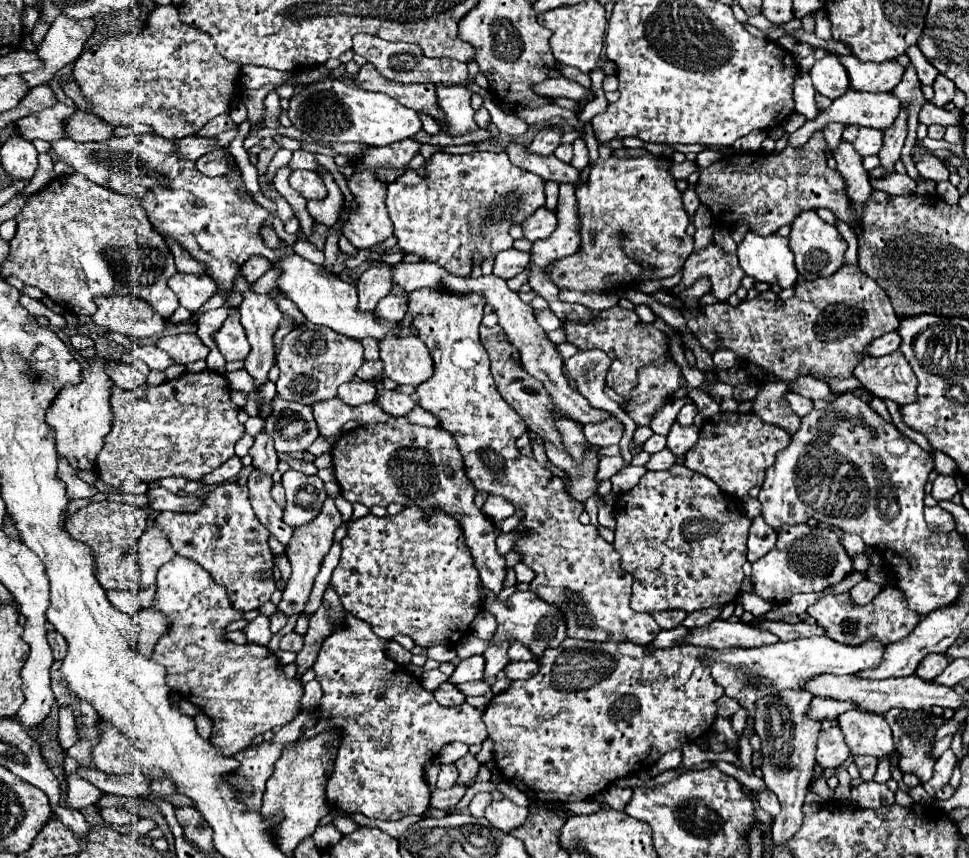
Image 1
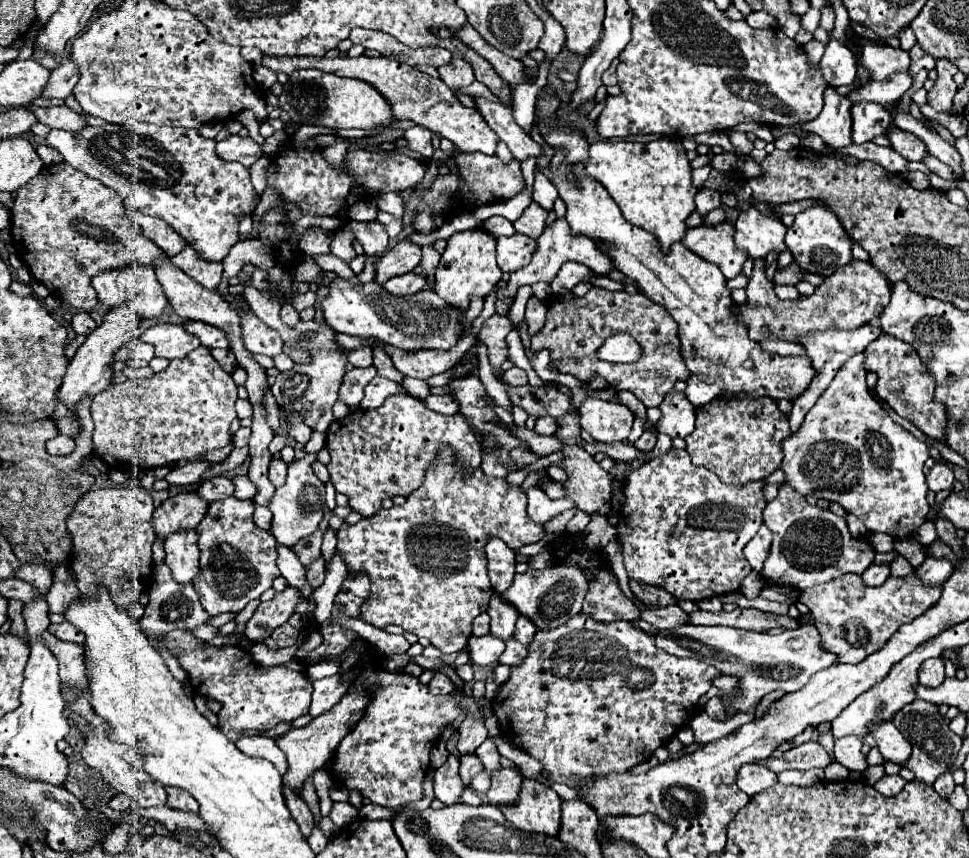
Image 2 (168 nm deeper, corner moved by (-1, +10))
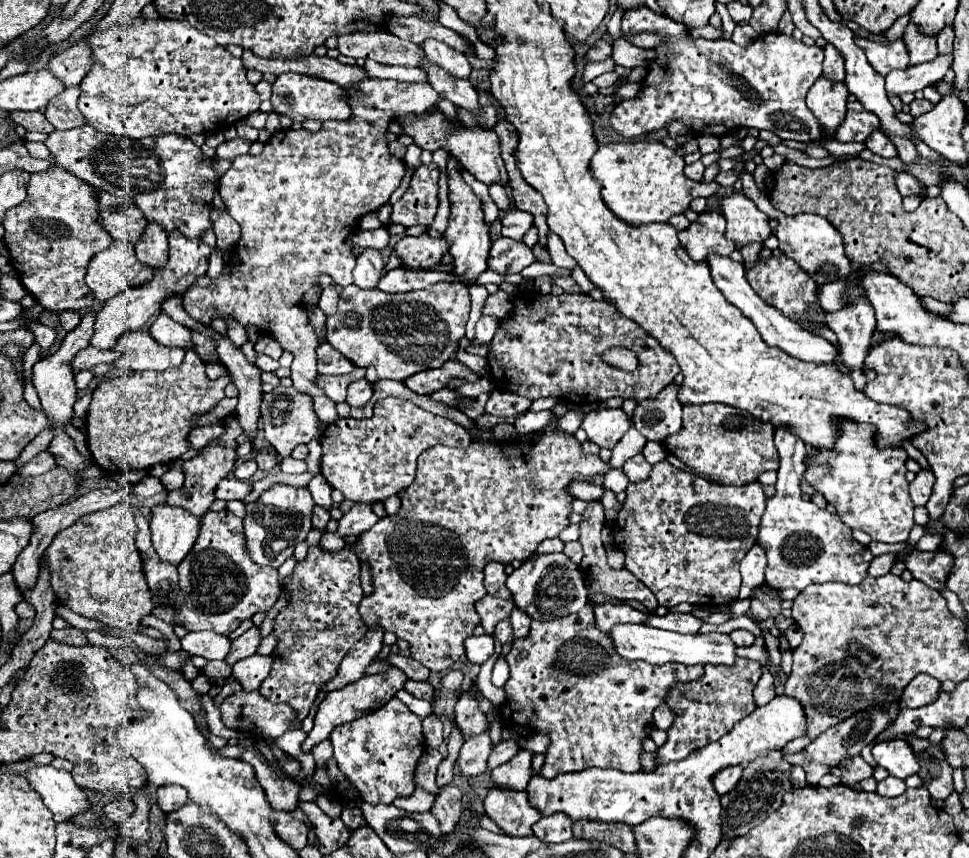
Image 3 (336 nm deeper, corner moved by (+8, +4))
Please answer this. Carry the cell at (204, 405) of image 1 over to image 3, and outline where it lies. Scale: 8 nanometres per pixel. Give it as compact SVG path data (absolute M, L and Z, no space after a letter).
M187 350L181 366L177 368L167 368L163 372L135 372L135 376L121 376L101 382L93 392L93 400L87 410L87 446L93 460L111 474L147 470L155 464L173 464L191 448L189 434L195 428L195 418L211 412L225 398L223 388L229 382L229 374L219 380L209 380L205 374L205 362L193 350Z

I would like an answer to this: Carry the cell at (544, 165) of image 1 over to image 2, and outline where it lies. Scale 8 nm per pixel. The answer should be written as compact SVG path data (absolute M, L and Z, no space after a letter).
M474 96L474 106L476 110L484 116L484 120L488 122L488 126L498 134L498 138L510 148L510 152L514 154L516 160L526 160L530 156L540 156L542 148L540 144L536 144L514 120L512 116L512 108L500 104L500 102L492 102L486 100L482 96Z

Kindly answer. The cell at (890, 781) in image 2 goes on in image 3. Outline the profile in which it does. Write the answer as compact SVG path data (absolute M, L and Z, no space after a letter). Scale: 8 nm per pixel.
M887 776L885 780L881 780L877 784L877 794L881 794L881 796L901 796L905 790L907 790L905 782L901 778L893 778L893 776Z

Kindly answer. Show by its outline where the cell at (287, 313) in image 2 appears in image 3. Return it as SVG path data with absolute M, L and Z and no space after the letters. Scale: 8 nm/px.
M355 368L349 374L343 376L317 376L317 386L321 386L321 390L333 400L333 402L343 402L345 400L345 392L347 386L355 380L365 378L365 370L363 368Z

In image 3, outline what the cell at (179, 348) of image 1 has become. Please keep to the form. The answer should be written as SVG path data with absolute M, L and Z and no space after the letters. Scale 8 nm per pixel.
M147 330L125 332L117 340L115 350L119 350L123 356L113 366L131 370L167 370L171 366L179 366L185 356L183 348L157 344Z

